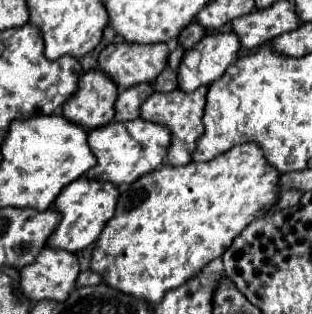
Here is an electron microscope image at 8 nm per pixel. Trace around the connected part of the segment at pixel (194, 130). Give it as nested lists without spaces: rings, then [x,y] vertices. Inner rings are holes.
[[[202,86],[194,92],[172,90],[166,94],[152,94],[142,104],[140,118],[152,120],[154,124],[162,124],[162,126],[170,128],[170,132],[172,132],[172,140],[170,140],[168,154],[166,154],[166,164],[178,166],[178,164],[190,162],[190,154],[196,146],[196,138],[202,134],[202,114],[204,114],[204,104],[206,104],[206,90],[208,90],[208,86]]]

